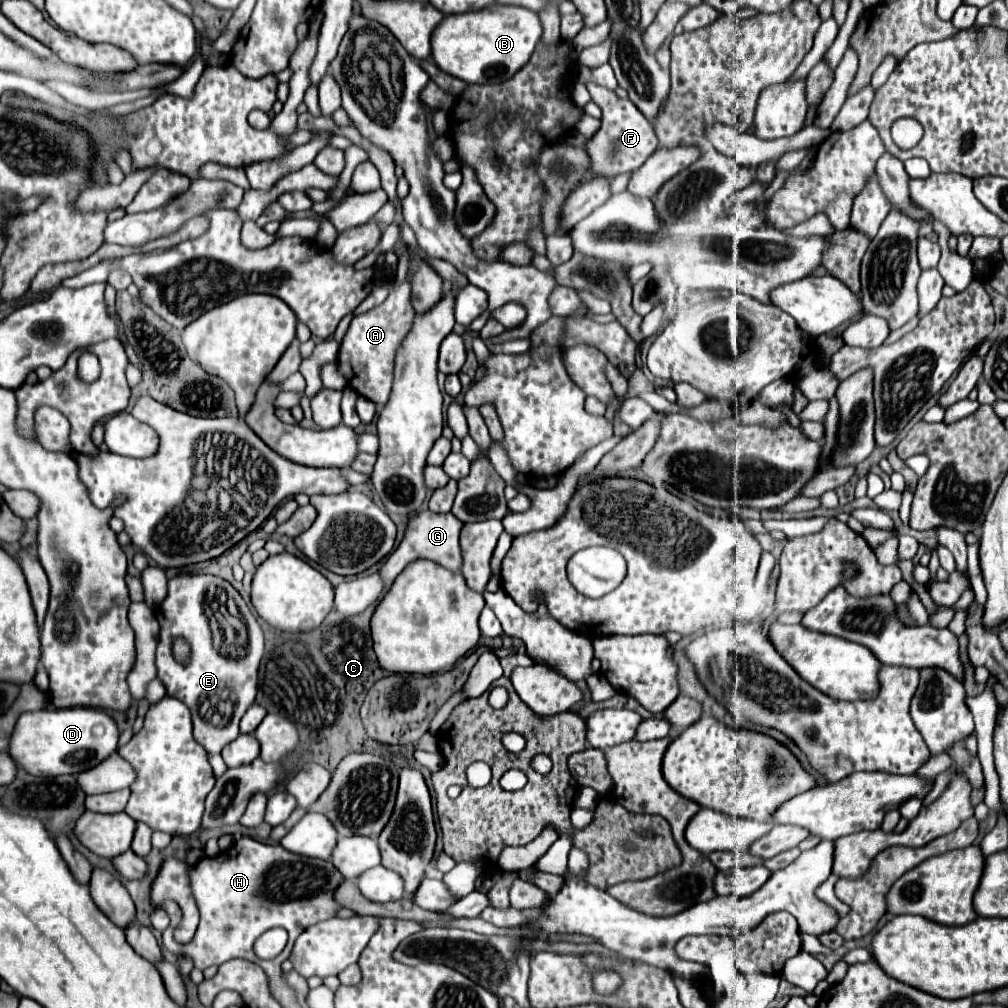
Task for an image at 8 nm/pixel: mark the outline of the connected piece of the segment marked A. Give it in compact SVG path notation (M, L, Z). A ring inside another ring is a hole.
M408 277L400 287L392 287L388 299L370 309L364 315L358 315L352 319L344 341L340 345L338 355L338 369L346 377L348 385L352 385L362 397L370 399L372 403L384 405L392 391L392 379L394 379L394 355L400 345L400 341L406 337L406 333L412 327L414 321L414 309L412 309L412 291Z

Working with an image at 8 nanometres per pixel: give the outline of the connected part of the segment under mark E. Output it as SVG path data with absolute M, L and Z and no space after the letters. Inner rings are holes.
M176 575L168 581L168 593L164 601L156 607L156 619L160 623L156 667L158 679L162 681L166 695L180 699L192 713L194 739L208 751L220 753L224 745L234 741L240 731L238 723L246 709L254 703L258 685L258 665L264 655L264 633L252 613L246 615L248 627L248 651L242 657L220 655L214 649L214 639L210 631L210 621L204 613L204 597L208 585L218 581L214 575ZM184 637L192 647L190 663L182 665L172 655L172 639Z

